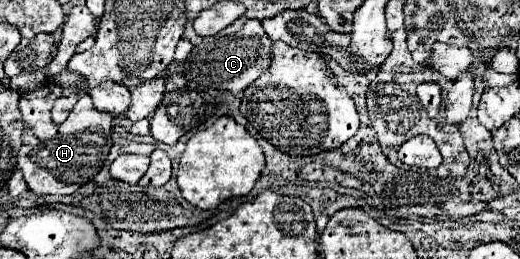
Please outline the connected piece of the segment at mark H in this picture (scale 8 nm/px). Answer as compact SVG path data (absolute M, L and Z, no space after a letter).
M43 85L37 93L25 93L19 99L19 109L23 117L23 145L17 153L17 167L23 171L23 177L29 189L37 195L73 195L81 185L85 185L97 169L105 163L111 149L111 119L109 113L97 113L93 109L91 97L85 95L71 109L65 123L55 125L51 121L51 107L61 95L59 85Z

